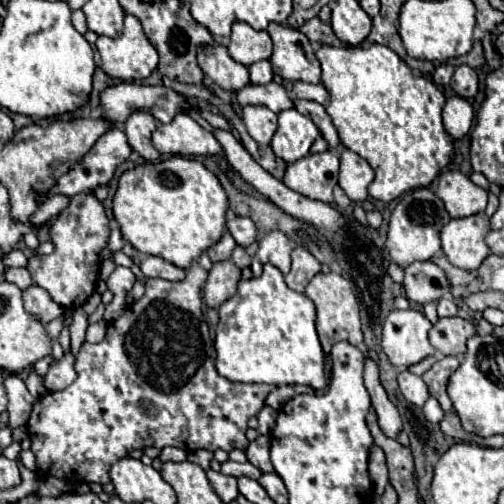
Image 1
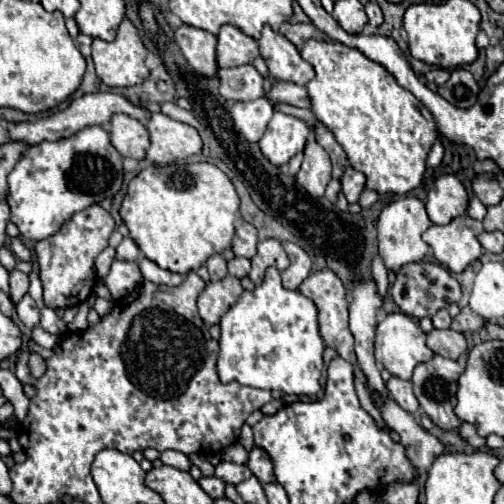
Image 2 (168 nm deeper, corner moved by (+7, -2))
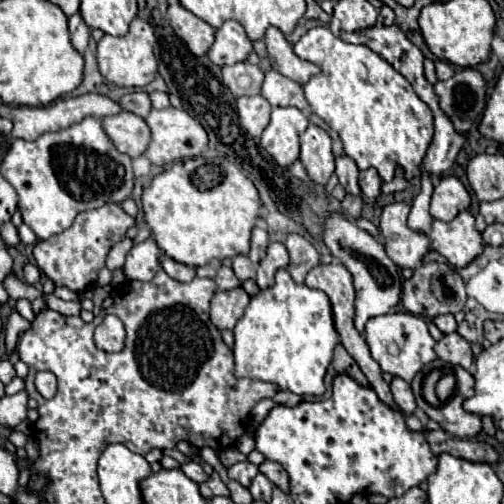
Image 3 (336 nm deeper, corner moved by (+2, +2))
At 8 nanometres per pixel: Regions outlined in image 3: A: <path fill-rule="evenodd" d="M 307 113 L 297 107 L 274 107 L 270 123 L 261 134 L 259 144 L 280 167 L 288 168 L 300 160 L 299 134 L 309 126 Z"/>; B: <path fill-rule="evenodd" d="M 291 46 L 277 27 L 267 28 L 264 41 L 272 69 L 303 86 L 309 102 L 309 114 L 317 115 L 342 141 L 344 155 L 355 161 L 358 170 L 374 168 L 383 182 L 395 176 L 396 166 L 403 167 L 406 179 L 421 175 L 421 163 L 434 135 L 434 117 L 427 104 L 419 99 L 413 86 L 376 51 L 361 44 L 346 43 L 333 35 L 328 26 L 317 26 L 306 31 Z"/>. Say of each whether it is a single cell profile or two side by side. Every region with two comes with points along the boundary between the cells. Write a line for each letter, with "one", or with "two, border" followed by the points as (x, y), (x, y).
A: one
B: two, border (293, 46), (292, 50), (300, 58), (313, 62), (320, 69), (302, 85)

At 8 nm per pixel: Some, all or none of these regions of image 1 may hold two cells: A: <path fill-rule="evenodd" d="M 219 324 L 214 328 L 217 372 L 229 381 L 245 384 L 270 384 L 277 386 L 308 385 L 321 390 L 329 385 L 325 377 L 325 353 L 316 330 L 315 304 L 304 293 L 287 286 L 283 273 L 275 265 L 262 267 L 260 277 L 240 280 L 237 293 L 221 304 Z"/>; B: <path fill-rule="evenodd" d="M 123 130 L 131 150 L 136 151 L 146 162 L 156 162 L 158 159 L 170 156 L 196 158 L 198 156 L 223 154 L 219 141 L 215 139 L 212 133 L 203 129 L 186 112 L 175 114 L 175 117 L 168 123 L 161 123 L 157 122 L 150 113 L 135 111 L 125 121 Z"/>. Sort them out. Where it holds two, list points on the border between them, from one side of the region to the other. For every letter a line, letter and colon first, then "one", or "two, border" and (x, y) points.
A: one
B: two, border (158, 122), (151, 134), (151, 141), (161, 157)

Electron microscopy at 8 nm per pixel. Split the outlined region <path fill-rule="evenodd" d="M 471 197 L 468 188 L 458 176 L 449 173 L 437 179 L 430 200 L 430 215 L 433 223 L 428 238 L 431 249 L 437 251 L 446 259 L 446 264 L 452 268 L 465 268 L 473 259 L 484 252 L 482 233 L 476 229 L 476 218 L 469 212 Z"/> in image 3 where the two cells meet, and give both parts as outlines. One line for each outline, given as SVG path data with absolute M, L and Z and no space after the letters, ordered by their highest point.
M449 173L437 179L430 200L433 220L449 222L458 213L468 210L471 203L468 188L458 176Z
M469 210L458 213L449 222L434 220L429 232L431 249L437 251L446 259L446 264L452 268L465 268L473 259L484 252L484 241L482 233L476 229L476 218Z

